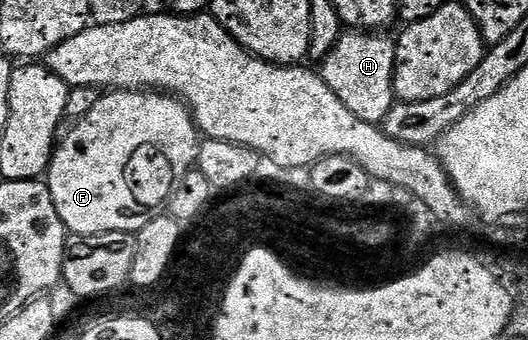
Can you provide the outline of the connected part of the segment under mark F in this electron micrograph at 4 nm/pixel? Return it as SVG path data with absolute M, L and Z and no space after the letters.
M144 90L102 93L99 104L95 104L79 124L75 124L67 137L56 143L47 171L47 185L51 200L55 200L55 212L59 212L59 220L63 220L70 235L99 232L133 234L162 213L177 181L194 169L198 149L197 123L180 98L165 92Z

